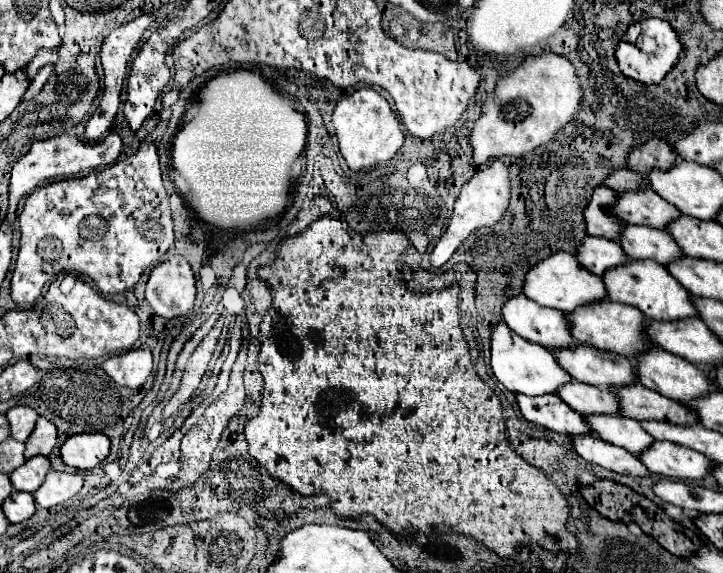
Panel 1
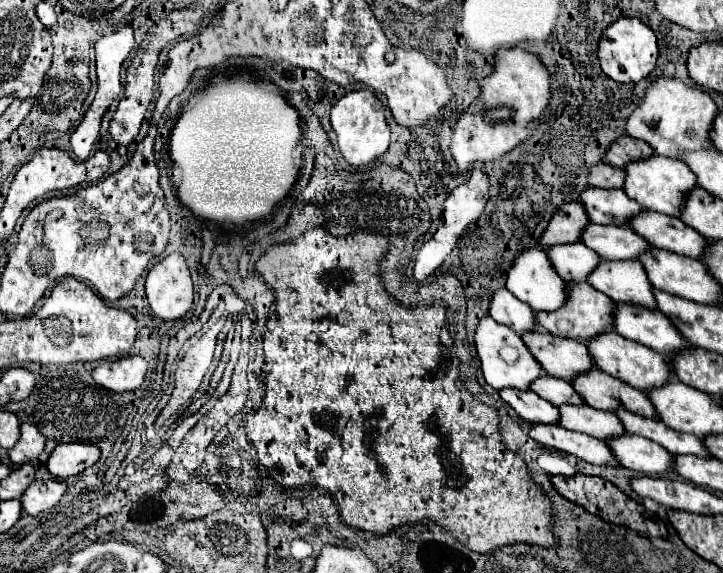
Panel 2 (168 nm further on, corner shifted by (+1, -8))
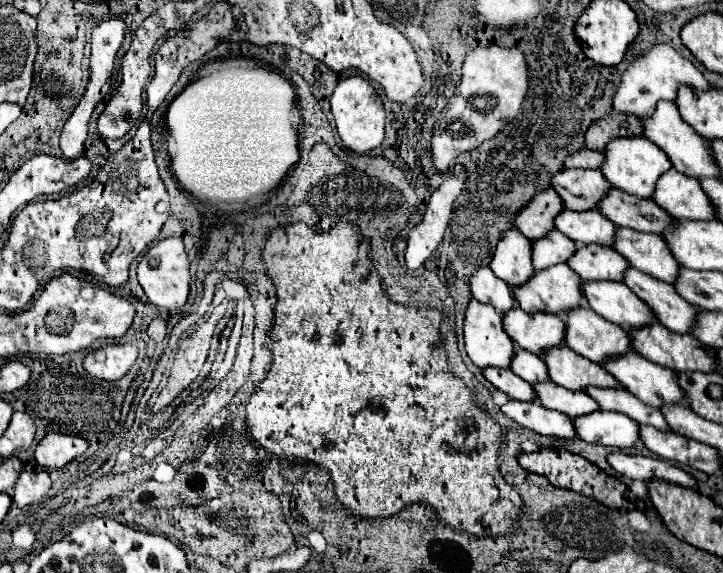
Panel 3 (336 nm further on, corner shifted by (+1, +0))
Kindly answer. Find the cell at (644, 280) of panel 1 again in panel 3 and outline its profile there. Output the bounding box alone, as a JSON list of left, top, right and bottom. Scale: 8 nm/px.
[567,243,629,281]

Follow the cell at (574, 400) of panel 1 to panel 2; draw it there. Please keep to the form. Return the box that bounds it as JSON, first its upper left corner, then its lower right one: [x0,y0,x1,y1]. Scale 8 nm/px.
[531,375,583,407]

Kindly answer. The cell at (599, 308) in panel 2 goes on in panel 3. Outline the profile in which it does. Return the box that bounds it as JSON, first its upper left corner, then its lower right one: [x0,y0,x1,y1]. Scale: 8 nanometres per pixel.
[513,263,583,315]

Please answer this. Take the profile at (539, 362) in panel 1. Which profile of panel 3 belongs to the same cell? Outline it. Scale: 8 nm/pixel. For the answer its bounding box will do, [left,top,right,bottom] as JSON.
[463,301,513,367]

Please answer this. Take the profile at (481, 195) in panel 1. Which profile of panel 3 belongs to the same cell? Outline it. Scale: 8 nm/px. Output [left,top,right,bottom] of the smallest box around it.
[405,167,467,269]

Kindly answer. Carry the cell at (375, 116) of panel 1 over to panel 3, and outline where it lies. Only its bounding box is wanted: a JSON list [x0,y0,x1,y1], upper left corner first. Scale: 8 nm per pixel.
[331,77,385,153]

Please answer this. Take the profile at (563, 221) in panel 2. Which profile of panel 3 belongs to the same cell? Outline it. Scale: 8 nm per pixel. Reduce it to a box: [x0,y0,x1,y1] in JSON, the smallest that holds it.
[515,189,561,241]

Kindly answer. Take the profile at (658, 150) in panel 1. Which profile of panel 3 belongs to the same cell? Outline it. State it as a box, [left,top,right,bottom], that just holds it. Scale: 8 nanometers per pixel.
[585,109,643,151]

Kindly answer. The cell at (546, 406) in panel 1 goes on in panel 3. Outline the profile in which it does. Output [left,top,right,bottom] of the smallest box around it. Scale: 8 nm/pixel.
[483,367,535,401]

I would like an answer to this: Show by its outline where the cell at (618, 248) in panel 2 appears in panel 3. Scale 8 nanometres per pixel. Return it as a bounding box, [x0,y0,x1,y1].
[555,209,615,245]

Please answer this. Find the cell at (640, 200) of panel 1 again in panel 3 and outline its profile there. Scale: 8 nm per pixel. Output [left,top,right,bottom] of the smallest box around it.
[551,169,611,211]

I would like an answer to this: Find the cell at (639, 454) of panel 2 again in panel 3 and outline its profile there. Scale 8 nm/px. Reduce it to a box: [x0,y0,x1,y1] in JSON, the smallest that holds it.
[573,411,639,449]

